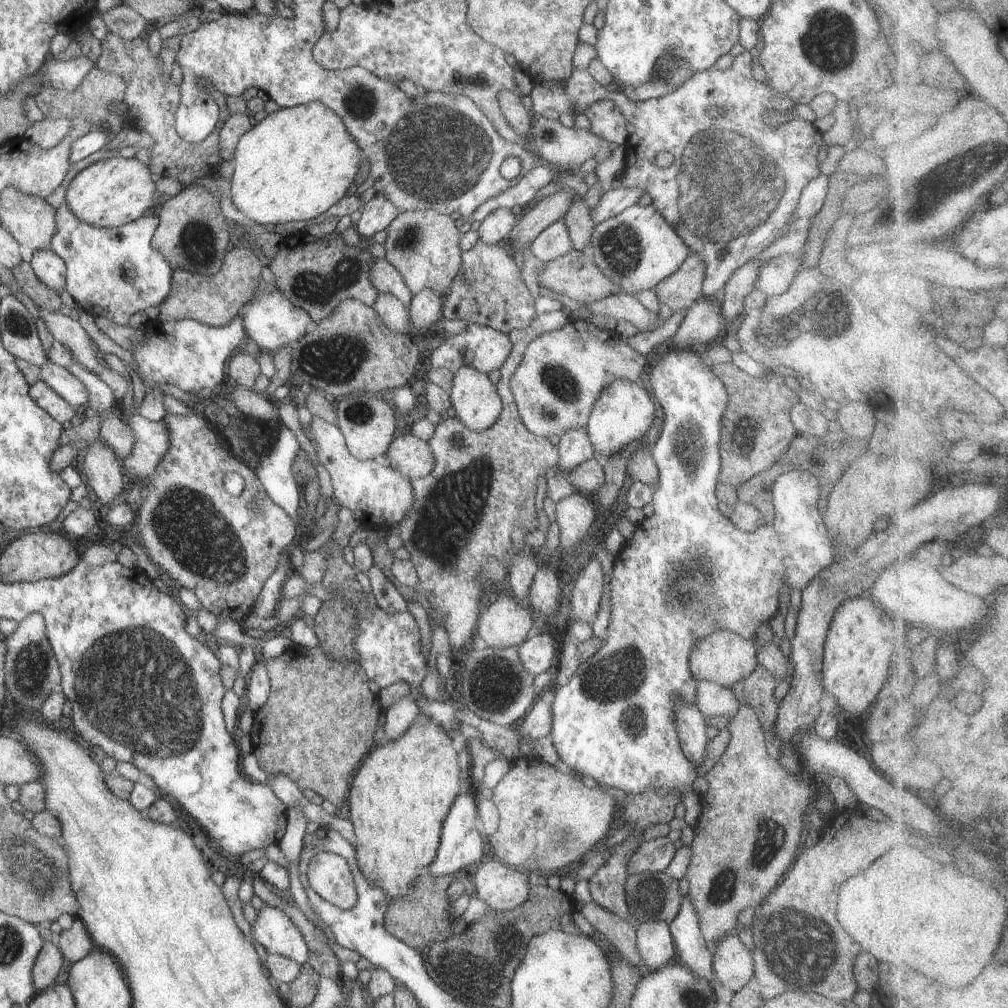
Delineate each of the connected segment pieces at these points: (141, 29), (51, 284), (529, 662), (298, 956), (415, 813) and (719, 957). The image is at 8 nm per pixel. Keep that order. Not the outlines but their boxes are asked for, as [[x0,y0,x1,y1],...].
[[94,4,148,41],[29,251,67,293],[517,630,560,675],[251,904,308,963],[346,715,460,900],[713,933,753,994]]

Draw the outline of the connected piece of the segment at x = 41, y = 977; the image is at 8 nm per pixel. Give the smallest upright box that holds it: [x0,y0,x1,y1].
[33,941,64,993]

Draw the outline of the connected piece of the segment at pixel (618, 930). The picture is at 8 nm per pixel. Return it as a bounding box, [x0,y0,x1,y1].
[580,902,643,968]

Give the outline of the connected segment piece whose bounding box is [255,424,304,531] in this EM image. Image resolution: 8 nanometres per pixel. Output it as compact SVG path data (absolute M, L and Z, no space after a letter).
M281 424L278 436L279 438L273 444L270 452L265 452L264 455L260 456L255 473L264 485L268 496L288 513L288 516L295 522L298 531L301 531L304 527L304 521L302 517L298 515L298 508L300 508L300 488L291 469L292 463L296 458L296 453L301 448L294 431L287 425Z

